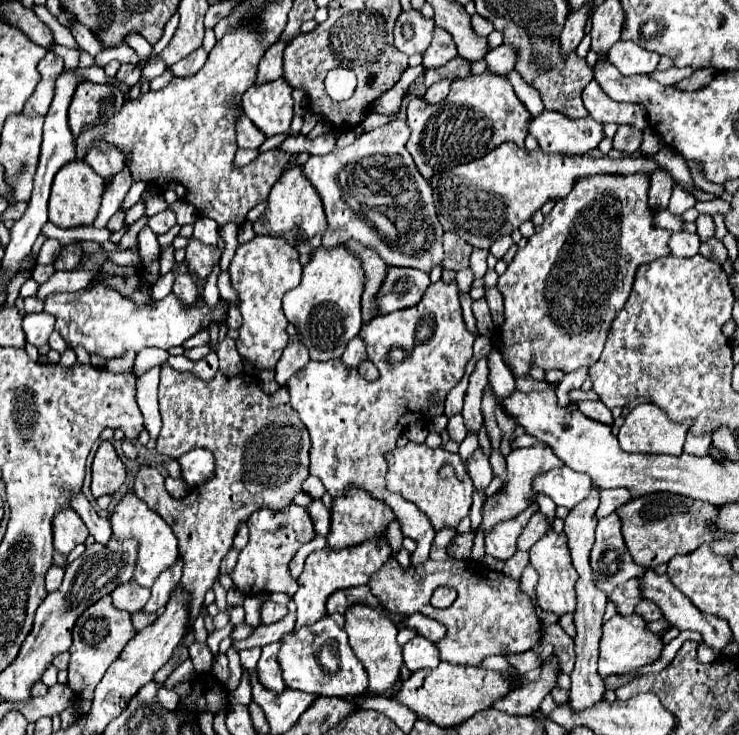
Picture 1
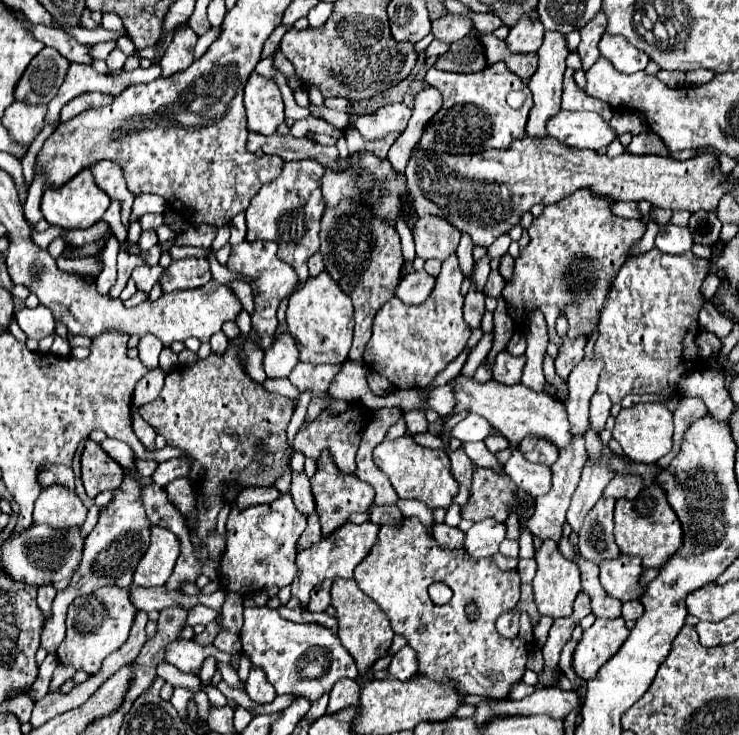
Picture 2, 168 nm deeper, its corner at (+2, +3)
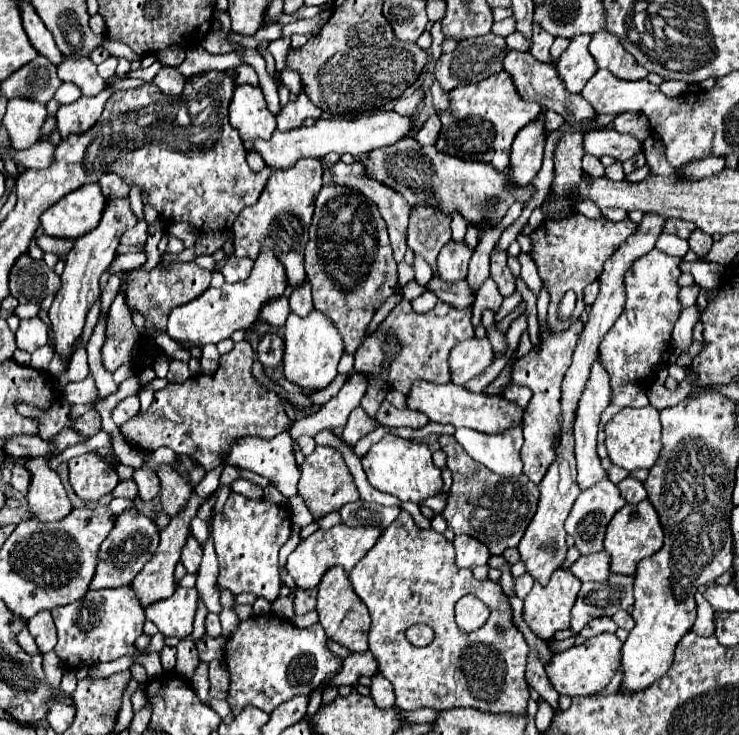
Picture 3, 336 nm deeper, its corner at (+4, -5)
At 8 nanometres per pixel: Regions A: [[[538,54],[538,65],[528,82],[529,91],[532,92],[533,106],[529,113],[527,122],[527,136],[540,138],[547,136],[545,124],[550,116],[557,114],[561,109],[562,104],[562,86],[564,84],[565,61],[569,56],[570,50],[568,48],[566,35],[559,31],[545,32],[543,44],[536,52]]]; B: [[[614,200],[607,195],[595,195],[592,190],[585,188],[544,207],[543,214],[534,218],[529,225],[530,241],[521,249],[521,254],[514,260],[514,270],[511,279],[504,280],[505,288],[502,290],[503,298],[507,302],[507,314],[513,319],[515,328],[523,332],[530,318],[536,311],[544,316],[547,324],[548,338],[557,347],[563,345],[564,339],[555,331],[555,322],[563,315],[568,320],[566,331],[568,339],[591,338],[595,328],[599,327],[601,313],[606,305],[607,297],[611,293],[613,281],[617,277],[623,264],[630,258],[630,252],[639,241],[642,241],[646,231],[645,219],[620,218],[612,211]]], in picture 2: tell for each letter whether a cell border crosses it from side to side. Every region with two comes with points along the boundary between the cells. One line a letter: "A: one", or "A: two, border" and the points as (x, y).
A: one
B: one

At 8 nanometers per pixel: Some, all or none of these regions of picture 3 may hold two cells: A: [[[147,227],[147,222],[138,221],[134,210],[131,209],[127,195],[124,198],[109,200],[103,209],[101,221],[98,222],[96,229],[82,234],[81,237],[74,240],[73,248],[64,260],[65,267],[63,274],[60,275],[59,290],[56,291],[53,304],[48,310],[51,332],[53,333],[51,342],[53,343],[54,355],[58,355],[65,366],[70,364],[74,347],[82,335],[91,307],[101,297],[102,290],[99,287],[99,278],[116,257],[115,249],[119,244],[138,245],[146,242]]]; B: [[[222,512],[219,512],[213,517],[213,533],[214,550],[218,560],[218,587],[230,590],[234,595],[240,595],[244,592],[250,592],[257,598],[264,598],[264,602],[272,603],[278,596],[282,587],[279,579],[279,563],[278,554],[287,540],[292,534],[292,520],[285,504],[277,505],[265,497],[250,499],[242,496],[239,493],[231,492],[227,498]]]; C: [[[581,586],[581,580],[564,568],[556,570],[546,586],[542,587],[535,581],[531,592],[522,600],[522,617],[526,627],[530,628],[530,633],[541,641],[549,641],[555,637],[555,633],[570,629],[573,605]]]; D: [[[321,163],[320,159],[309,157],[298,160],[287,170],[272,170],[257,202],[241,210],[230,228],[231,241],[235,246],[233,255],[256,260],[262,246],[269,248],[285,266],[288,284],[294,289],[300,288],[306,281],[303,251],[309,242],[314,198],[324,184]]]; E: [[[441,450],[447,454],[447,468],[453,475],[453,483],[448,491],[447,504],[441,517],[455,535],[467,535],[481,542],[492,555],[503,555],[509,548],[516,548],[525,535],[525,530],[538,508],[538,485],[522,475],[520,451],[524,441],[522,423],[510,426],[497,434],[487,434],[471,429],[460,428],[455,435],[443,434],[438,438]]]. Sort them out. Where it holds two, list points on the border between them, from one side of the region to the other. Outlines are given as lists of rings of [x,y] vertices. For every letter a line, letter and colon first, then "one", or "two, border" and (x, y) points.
A: two, border (138, 223), (129, 227), (120, 236), (118, 239), (120, 243)
B: one
C: one
D: one
E: two, border (454, 436), (464, 451), (479, 464), (497, 474), (521, 475)

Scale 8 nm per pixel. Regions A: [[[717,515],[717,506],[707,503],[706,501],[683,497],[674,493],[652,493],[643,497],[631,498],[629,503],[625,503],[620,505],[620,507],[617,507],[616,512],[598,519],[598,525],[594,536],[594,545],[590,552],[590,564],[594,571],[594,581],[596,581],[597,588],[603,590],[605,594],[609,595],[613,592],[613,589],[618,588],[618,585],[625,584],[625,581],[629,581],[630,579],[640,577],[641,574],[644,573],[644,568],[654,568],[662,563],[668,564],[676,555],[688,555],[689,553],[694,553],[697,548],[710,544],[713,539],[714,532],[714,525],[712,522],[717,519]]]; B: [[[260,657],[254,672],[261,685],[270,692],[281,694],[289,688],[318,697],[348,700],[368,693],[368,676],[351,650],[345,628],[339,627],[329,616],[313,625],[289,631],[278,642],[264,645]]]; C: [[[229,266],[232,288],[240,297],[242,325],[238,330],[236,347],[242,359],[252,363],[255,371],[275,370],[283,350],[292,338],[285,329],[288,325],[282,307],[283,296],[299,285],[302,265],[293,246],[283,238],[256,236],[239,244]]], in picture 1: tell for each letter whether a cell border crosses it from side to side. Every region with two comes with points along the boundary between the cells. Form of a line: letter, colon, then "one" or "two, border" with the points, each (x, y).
A: two, border (616, 511), (620, 518), (624, 545), (632, 560), (643, 568)
B: two, border (279, 641), (280, 647), (276, 652), (276, 661), (286, 687)
C: one

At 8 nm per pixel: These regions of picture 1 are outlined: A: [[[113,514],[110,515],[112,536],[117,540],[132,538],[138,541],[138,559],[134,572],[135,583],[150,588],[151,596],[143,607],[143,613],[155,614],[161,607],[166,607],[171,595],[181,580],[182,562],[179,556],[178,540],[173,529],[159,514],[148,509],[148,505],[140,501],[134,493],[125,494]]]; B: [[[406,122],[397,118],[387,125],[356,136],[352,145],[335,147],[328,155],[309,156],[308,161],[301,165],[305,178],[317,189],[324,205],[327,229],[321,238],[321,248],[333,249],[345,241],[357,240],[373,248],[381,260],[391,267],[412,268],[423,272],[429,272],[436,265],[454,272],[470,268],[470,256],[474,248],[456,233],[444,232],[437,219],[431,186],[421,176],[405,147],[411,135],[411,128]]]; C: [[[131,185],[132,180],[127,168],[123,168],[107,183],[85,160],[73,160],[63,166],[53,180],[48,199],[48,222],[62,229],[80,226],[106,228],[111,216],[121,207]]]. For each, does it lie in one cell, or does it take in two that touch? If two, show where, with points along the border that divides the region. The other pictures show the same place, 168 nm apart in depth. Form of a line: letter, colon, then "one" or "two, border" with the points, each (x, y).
A: two, border (179, 558), (154, 581), (150, 588)
B: two, border (444, 232), (442, 235), (443, 259), (440, 262), (441, 265)
C: two, border (107, 183), (102, 193), (99, 211), (92, 223), (93, 225)

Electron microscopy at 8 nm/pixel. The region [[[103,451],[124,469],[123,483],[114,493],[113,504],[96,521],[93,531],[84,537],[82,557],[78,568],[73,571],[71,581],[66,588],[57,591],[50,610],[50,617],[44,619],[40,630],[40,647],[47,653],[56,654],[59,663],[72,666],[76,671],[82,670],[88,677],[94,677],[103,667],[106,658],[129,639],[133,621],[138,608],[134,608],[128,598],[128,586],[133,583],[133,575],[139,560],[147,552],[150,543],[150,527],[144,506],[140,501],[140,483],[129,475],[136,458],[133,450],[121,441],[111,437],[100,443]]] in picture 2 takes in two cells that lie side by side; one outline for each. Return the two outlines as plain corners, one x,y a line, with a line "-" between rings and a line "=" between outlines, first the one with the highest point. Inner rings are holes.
111,437
100,443
103,451
113,460
119,462
124,469
123,483
114,493
113,504
96,521
93,531
84,537
82,557
78,568
73,571
71,581
66,588
57,591
50,610
50,617
44,619
40,630
40,647
47,653
56,654
66,634
66,616
69,606
74,600
91,594
104,586
120,586
128,588
133,583
133,575
139,560
147,552
150,543
150,527
144,506
140,501
140,483
129,475
136,458
133,450
121,441
=
104,586
91,594
79,597
69,606
66,616
66,634
56,652
59,663
82,670
88,677
94,677
103,667
106,658
129,639
138,608
128,598
128,588

